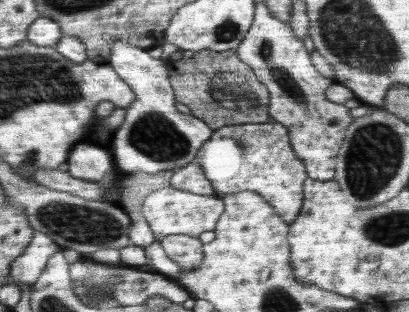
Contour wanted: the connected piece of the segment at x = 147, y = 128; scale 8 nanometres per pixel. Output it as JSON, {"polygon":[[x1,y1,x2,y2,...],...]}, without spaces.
{"polygon":[[116,40,112,44,110,52,109,65,116,71,116,74,130,85,136,99,125,108,124,122,114,134,114,161,116,168,124,172,142,171,148,174,154,174,160,171,175,171,187,164,194,162,196,152,210,138,213,128,210,128,206,122,192,115,187,115,176,109,176,97,174,89,170,85,170,73,168,73,168,64,162,58,156,59,150,56,148,51,128,44,124,40]]}

